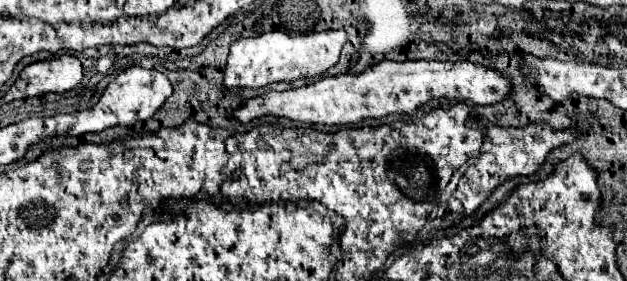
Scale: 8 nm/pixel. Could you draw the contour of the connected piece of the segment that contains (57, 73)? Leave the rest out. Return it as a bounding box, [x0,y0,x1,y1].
[16,54,82,96]

